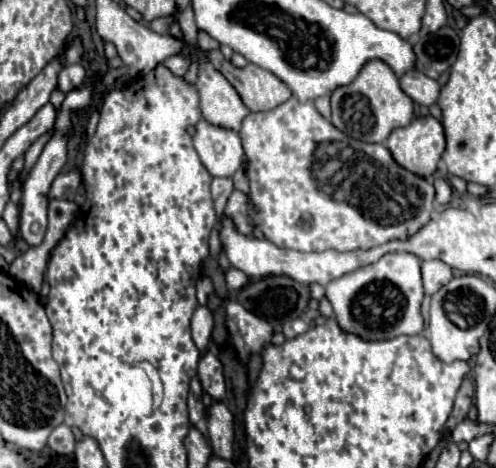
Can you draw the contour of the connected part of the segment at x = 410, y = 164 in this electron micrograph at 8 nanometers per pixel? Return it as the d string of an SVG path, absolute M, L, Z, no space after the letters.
M432 115L418 117L408 127L392 131L388 149L404 169L420 177L432 177L444 153L442 123Z

